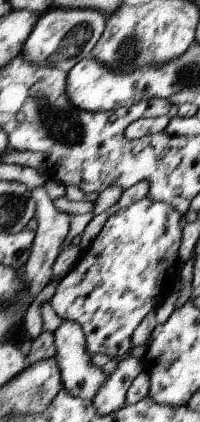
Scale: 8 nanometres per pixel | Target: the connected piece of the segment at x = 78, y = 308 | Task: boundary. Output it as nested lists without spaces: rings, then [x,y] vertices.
[[[145,196],[110,215],[95,239],[85,251],[81,250],[73,270],[61,279],[49,302],[60,318],[81,325],[91,356],[97,353],[113,358],[125,355],[131,349],[131,335],[137,325],[149,311],[159,308],[177,290],[179,280],[175,279],[175,275],[179,269],[181,233],[181,215],[176,208]]]

